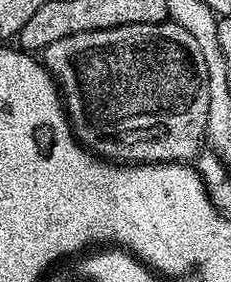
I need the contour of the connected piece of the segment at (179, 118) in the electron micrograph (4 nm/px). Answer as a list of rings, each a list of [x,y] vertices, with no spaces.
[[[174,22],[159,24],[131,24],[116,26],[110,30],[92,30],[79,32],[75,36],[67,36],[63,40],[55,40],[55,44],[45,47],[43,61],[65,104],[65,113],[69,115],[69,124],[73,127],[73,135],[86,150],[93,151],[99,158],[112,160],[118,164],[140,164],[143,162],[184,162],[196,159],[205,142],[207,128],[207,64],[203,64],[203,55],[199,44],[186,30],[179,28]]]

